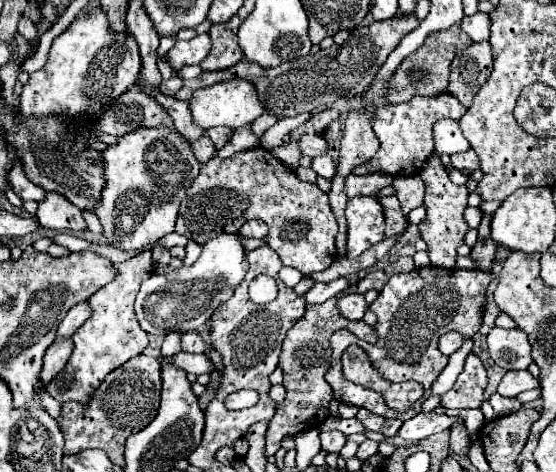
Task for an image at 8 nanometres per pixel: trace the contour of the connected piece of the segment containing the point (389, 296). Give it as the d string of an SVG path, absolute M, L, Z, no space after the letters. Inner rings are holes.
M426 266L426 268L418 268L414 272L408 272L408 274L394 274L388 284L382 288L382 292L378 294L378 298L370 304L370 310L376 314L376 336L378 336L378 342L376 344L370 344L370 342L364 342L360 340L358 336L354 336L352 332L348 330L338 330L330 336L330 346L332 346L332 360L330 360L330 368L326 372L326 382L332 386L332 392L334 392L334 398L344 402L344 404L352 404L352 406L358 406L358 408L366 408L378 416L384 416L384 418L400 418L402 422L410 420L412 416L418 414L420 410L420 404L422 404L422 398L428 398L430 396L430 388L436 380L436 376L444 370L444 366L448 364L448 356L444 356L440 350L438 350L438 338L450 330L458 330L464 338L468 336L474 336L480 326L482 326L482 306L484 306L484 296L486 296L486 288L490 284L490 274L482 274L480 270L442 270L442 268L434 268L434 266ZM348 346L360 346L362 350L366 350L370 362L374 364L374 368L390 382L404 382L404 380L416 380L424 386L424 396L414 404L414 410L406 410L404 414L402 412L394 412L394 410L388 410L388 406L374 394L370 392L368 388L362 388L362 386L348 386L348 380L342 376L342 366L340 366L340 356L342 352L348 348Z

